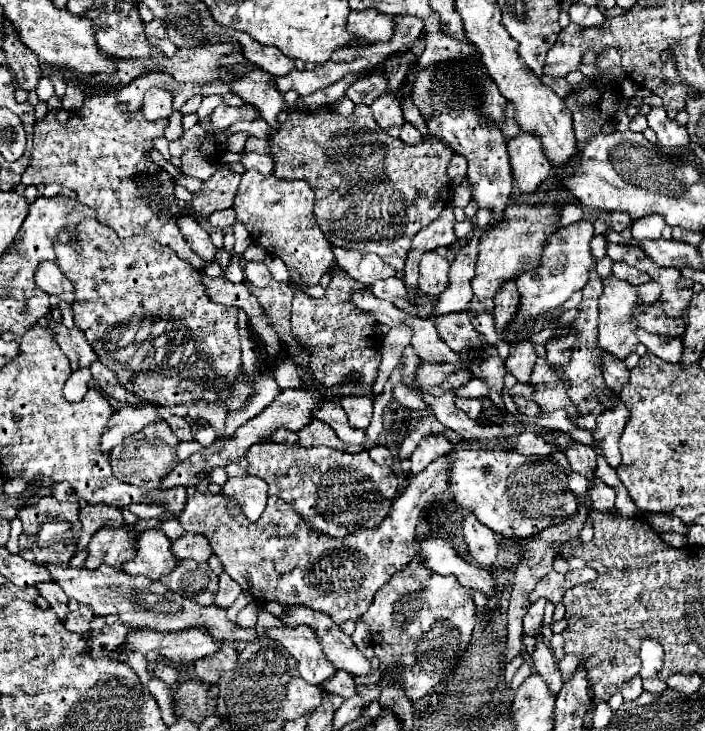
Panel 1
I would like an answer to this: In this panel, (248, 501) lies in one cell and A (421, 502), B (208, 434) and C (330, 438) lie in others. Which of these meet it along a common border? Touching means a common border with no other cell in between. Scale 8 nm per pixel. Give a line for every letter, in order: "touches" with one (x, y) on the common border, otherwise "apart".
A: touches (242, 511)
B: apart
C: apart

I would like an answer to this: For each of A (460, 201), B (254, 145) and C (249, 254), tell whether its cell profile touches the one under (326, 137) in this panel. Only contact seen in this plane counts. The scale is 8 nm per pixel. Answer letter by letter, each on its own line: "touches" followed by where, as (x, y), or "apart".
A: touches (451, 194)
B: touches (268, 146)
C: apart

